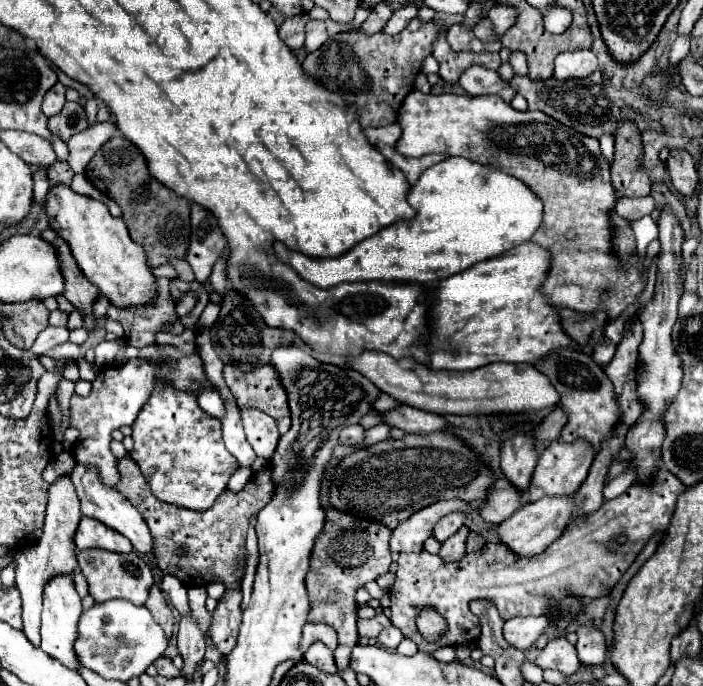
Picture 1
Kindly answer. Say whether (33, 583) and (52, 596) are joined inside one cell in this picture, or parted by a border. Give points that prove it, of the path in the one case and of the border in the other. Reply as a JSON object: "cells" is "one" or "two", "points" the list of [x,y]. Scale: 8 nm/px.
{"cells":"two","points":[[40,647],[41,614],[45,584],[53,576],[64,573],[72,575]]}

